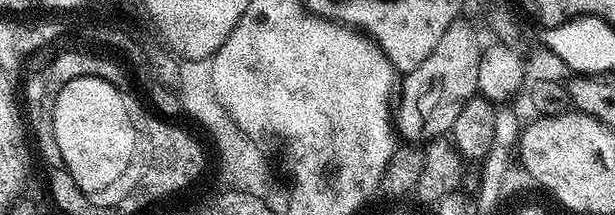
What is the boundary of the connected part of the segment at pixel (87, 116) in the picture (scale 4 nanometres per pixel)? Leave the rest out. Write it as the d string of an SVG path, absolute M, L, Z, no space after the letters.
M74 78L61 86L50 125L58 142L61 161L74 182L87 194L103 194L113 180L124 176L135 152L135 128L121 89L104 78Z

